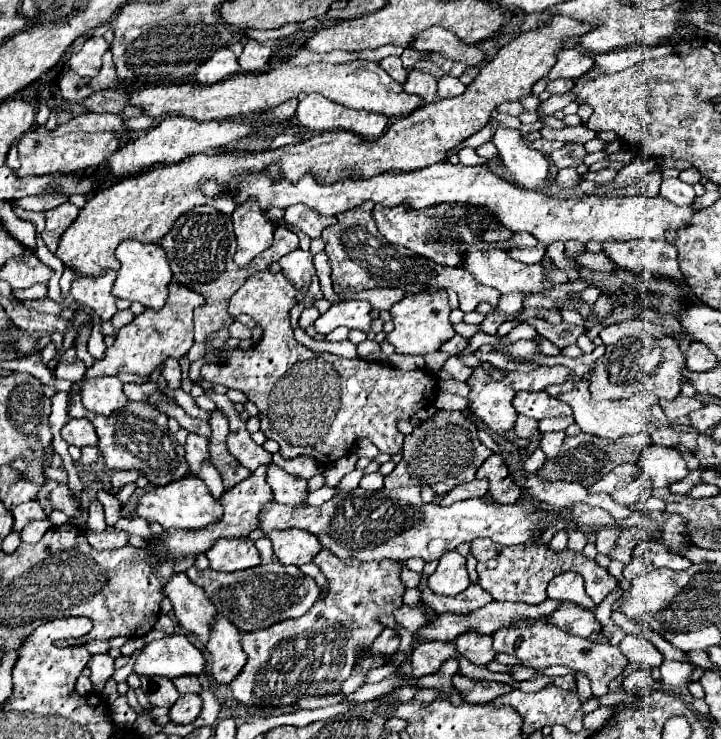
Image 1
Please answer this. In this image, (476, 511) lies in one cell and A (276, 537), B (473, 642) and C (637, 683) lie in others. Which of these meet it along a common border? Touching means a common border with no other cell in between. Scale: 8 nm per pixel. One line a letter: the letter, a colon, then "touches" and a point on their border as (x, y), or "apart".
A: touches (294, 528)
B: apart
C: apart

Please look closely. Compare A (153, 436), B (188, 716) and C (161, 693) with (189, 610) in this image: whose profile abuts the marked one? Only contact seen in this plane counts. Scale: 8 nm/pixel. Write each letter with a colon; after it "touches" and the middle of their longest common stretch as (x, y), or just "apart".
A: apart
B: apart
C: apart

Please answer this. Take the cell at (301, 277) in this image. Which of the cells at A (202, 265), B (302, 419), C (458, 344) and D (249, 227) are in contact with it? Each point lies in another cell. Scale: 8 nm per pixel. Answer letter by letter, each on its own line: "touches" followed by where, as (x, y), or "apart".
A: touches (287, 253)
B: touches (293, 284)
C: apart
D: apart

